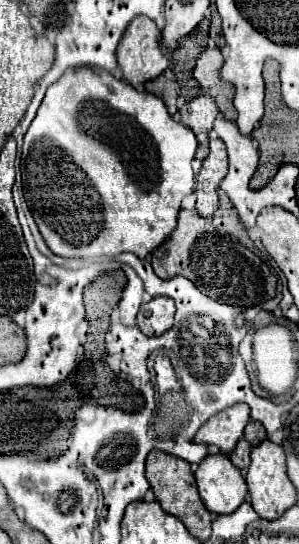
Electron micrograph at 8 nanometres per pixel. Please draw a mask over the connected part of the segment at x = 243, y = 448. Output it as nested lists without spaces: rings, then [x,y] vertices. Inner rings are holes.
[[[242,438],[242,440],[238,440],[238,444],[236,444],[236,450],[232,452],[232,456],[230,456],[230,460],[232,460],[232,464],[236,466],[236,468],[240,468],[240,470],[246,470],[248,468],[248,464],[250,464],[250,450],[252,450],[252,446]]]

